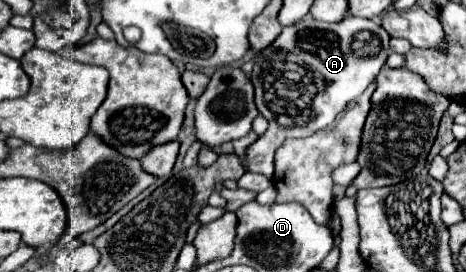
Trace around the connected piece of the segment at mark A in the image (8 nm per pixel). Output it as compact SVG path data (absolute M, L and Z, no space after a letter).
M304 16L298 24L286 26L282 34L254 58L254 70L250 78L256 90L256 106L260 114L270 122L270 126L266 134L246 150L248 170L272 178L276 148L282 144L282 140L306 138L332 124L334 118L346 108L346 104L360 96L376 78L390 54L388 42L390 36L380 24L356 16L346 16L346 20L340 22L318 22L312 16Z

